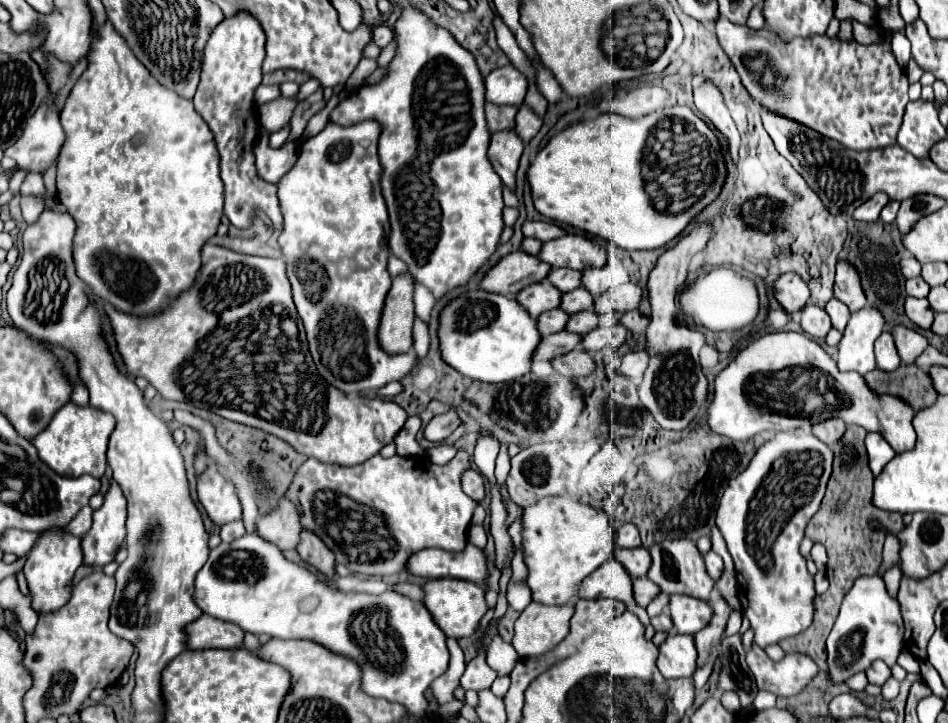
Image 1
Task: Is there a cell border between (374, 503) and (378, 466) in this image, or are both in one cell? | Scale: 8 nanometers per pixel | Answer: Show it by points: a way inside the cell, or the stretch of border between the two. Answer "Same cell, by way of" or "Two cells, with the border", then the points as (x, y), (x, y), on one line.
Same cell, by way of (373, 485)

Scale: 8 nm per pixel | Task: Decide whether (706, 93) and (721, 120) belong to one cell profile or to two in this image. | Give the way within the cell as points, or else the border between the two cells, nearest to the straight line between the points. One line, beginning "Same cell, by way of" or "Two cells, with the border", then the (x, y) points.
Same cell, by way of (709, 108)

